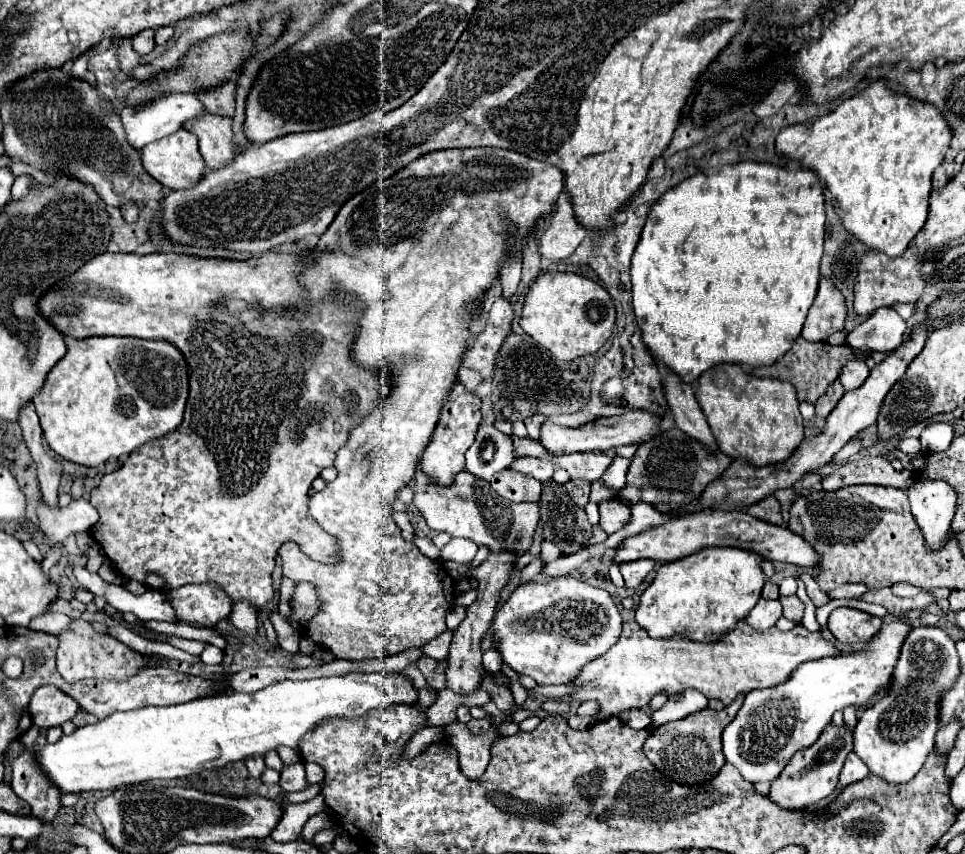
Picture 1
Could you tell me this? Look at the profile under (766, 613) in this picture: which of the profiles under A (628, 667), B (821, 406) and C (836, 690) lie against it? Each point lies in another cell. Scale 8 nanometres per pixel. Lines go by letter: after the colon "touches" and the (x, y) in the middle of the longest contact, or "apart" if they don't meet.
A: touches (755, 628)
B: apart
C: apart

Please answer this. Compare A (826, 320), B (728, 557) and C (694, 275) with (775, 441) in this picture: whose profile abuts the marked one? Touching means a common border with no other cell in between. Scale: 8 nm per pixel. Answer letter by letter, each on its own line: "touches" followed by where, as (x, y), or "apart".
A: apart
B: apart
C: touches (719, 364)

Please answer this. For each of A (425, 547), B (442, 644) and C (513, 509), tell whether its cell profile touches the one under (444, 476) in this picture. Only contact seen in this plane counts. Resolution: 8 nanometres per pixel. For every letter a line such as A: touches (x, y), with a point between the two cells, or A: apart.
A: apart
B: apart
C: touches (435, 480)

